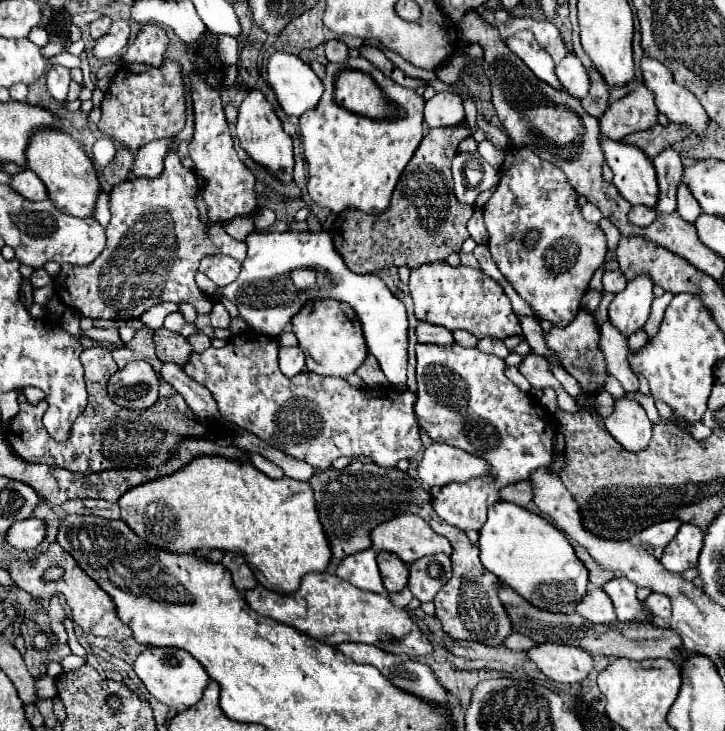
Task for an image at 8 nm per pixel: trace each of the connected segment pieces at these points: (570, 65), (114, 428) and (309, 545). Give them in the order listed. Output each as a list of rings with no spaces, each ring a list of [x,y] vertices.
[[[567,55],[555,67],[555,73],[557,73],[557,79],[561,81],[565,93],[569,93],[571,97],[583,99],[585,93],[589,91],[589,75],[575,55]]]
[[[91,347],[85,349],[81,353],[81,361],[85,367],[84,379],[88,392],[88,403],[84,412],[77,418],[71,427],[69,439],[65,443],[57,443],[53,441],[53,437],[45,431],[41,417],[47,409],[47,401],[39,401],[39,403],[29,403],[27,397],[23,393],[19,393],[19,413],[9,421],[9,431],[7,431],[7,443],[13,449],[13,453],[17,457],[21,457],[27,463],[43,463],[43,465],[53,465],[53,467],[61,467],[67,469],[71,473],[93,473],[93,471],[107,471],[107,469],[135,469],[135,467],[153,467],[153,465],[161,465],[167,461],[167,457],[171,455],[171,449],[177,447],[177,443],[185,437],[207,437],[215,433],[215,425],[211,425],[209,421],[201,421],[199,417],[195,417],[191,413],[191,409],[187,407],[185,399],[181,395],[173,395],[173,397],[159,397],[157,403],[145,411],[131,411],[131,409],[123,409],[119,405],[115,405],[111,401],[111,397],[107,395],[107,383],[111,379],[111,375],[119,369],[117,363],[113,361],[113,351],[107,347]]]
[[[199,455],[179,471],[141,483],[137,489],[129,489],[119,499],[121,519],[147,543],[159,549],[177,553],[221,549],[241,553],[245,563],[263,580],[263,587],[275,593],[289,595],[299,587],[299,581],[309,571],[325,571],[329,567],[331,549],[323,535],[323,527],[317,517],[315,499],[309,483],[289,477],[271,479],[249,461],[227,459],[221,455]]]

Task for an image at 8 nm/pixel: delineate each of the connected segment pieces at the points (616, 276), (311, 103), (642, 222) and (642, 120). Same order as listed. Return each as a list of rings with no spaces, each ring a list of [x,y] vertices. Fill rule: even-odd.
[[[607,271],[603,275],[603,291],[605,293],[617,295],[617,293],[621,293],[625,289],[625,285],[627,285],[627,279],[623,277],[621,271]]]
[[[279,53],[269,59],[267,79],[281,109],[291,117],[313,109],[323,95],[321,79],[307,63],[291,53]]]
[[[643,205],[631,207],[631,211],[629,211],[629,221],[633,225],[637,225],[637,227],[649,227],[655,221],[655,217],[657,217],[657,211],[655,209],[647,209]]]
[[[637,85],[629,95],[613,103],[601,117],[599,129],[603,137],[621,141],[629,133],[645,131],[657,123],[657,107],[653,93],[645,85]]]

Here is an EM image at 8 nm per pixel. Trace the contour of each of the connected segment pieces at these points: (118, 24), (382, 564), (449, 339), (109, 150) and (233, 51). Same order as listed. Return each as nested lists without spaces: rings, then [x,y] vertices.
[[[113,21],[109,33],[95,41],[95,45],[91,49],[91,55],[97,61],[107,63],[107,61],[115,59],[119,55],[119,51],[125,49],[127,39],[129,39],[129,25],[125,21]]]
[[[377,553],[377,565],[387,591],[395,593],[407,585],[409,569],[399,557],[393,557],[393,553]]]
[[[423,321],[417,323],[415,335],[417,335],[419,343],[433,343],[433,345],[453,343],[453,335],[449,333],[449,329],[441,329],[439,325],[429,325],[429,323],[423,323]]]
[[[103,137],[103,139],[97,139],[97,143],[93,145],[93,163],[99,171],[103,171],[115,157],[115,145],[113,145],[113,139],[109,137]]]
[[[221,35],[219,37],[219,57],[225,65],[235,65],[239,59],[239,51],[237,51],[237,41],[233,37]]]

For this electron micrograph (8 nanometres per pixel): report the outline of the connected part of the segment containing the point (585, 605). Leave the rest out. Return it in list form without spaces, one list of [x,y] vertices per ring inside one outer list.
[[[601,589],[587,593],[587,595],[581,599],[581,603],[577,605],[577,613],[579,613],[581,617],[585,617],[587,621],[591,621],[591,623],[611,625],[611,623],[615,621],[613,605],[611,605],[607,593],[601,591]]]

